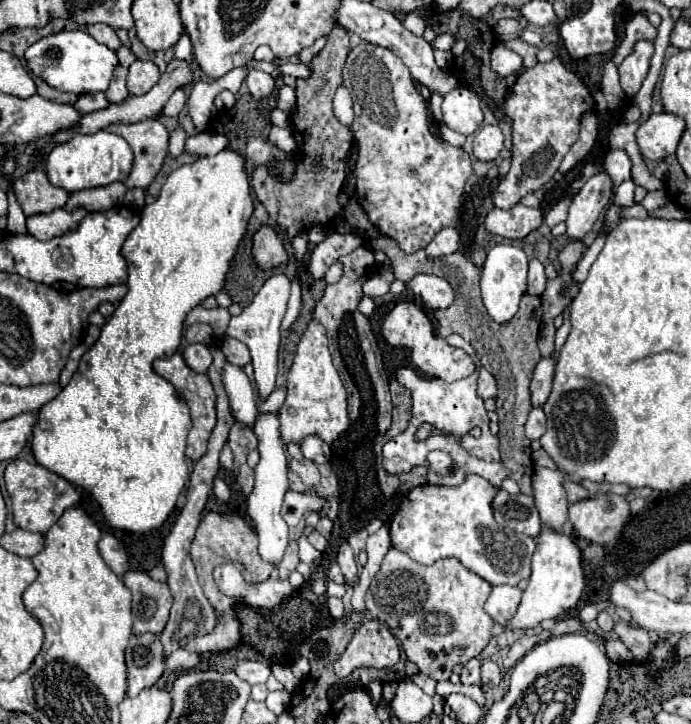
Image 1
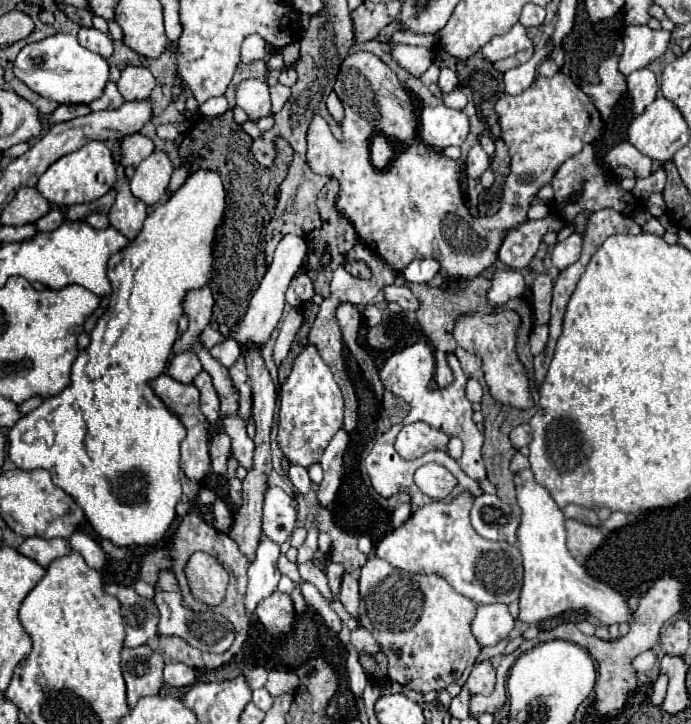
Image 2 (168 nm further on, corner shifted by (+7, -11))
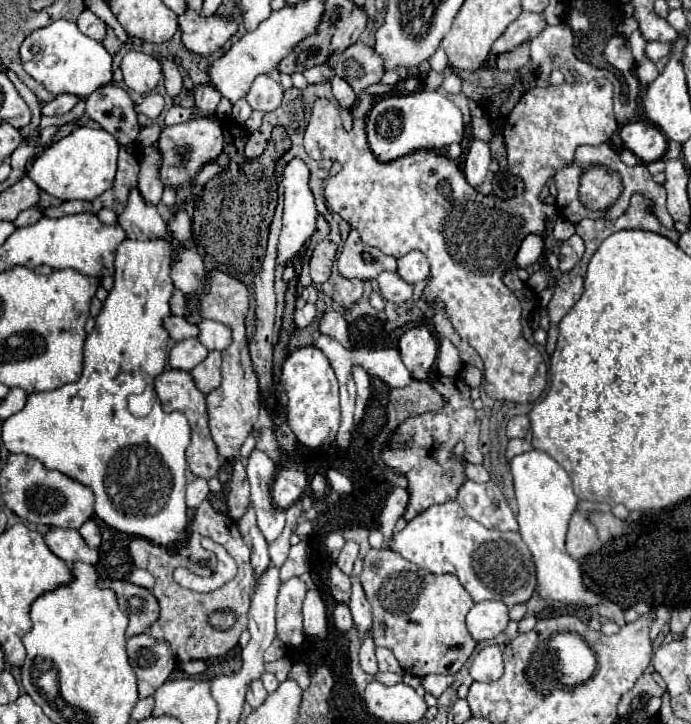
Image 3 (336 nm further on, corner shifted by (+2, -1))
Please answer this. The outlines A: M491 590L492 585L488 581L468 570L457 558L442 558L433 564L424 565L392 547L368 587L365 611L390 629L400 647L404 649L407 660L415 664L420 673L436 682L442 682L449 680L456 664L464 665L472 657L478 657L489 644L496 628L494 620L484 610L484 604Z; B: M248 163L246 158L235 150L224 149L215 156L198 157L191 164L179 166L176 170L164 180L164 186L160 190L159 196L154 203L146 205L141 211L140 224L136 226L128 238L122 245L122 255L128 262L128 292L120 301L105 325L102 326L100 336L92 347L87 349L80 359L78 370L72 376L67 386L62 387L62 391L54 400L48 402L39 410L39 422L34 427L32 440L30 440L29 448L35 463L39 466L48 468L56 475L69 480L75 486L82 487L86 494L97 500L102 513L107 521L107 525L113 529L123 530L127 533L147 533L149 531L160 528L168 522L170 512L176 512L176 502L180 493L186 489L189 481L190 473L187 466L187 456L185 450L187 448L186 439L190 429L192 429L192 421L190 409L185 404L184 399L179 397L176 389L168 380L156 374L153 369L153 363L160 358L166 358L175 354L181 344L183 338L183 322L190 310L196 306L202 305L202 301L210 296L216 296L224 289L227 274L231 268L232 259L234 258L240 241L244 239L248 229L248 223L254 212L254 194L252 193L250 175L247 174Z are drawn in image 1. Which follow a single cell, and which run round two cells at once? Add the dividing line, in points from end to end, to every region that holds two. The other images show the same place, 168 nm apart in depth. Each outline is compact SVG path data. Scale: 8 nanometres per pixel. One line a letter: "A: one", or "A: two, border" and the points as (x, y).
A: one
B: one

